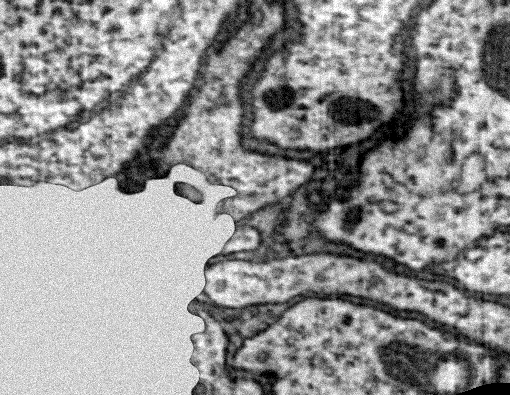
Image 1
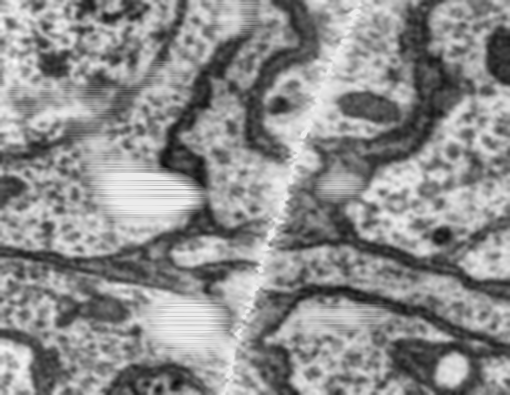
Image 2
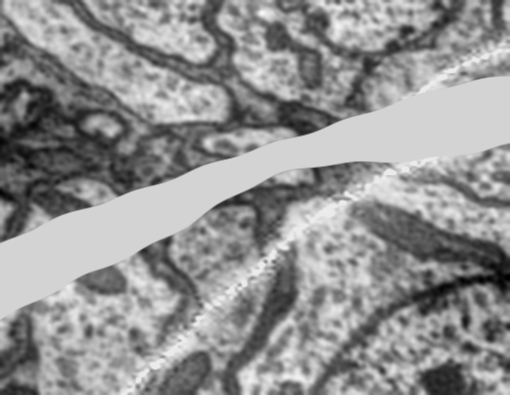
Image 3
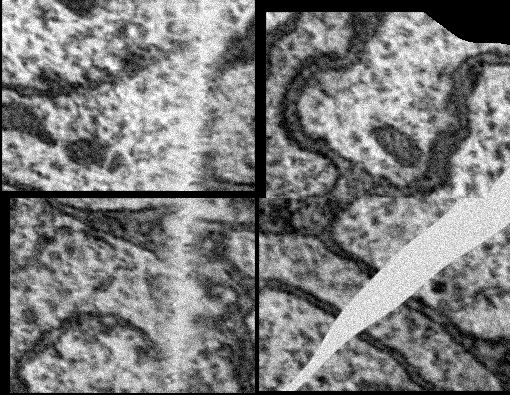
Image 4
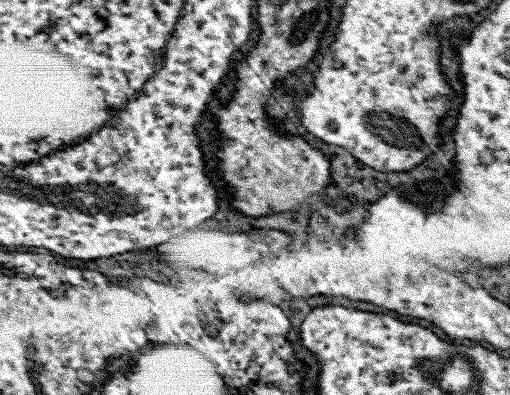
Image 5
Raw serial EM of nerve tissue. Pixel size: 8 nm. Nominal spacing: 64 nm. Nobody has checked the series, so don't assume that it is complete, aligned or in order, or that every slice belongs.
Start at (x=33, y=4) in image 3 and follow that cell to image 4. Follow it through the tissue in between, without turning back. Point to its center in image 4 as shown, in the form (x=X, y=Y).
(x=302, y=261)

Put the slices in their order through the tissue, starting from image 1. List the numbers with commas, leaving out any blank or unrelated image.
1, 2, 4, 5, 3

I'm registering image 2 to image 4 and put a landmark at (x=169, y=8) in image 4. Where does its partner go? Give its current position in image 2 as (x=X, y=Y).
(x=131, y=47)

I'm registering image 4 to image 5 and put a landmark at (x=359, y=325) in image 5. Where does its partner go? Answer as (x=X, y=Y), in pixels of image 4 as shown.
(x=312, y=326)

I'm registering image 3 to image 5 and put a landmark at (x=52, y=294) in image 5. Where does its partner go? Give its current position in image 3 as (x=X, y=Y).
(x=480, y=165)

